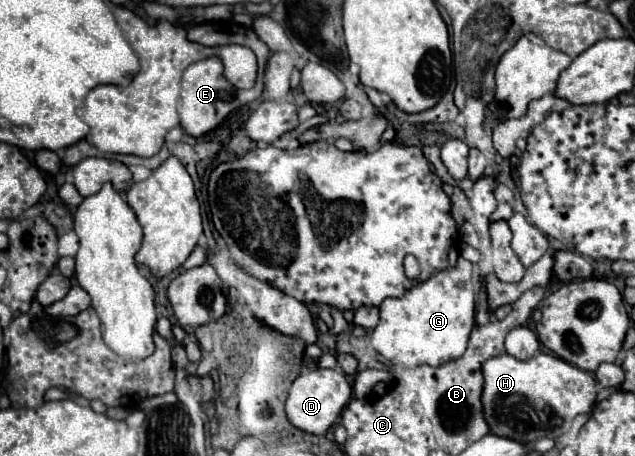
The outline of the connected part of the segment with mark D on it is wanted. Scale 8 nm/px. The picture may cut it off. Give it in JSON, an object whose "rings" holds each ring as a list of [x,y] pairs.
{"rings":[[[312,369],[312,371],[302,371],[296,381],[292,383],[292,389],[288,393],[286,399],[286,415],[288,421],[306,431],[306,433],[314,433],[314,435],[324,435],[332,423],[340,417],[342,409],[346,407],[346,403],[352,397],[352,385],[346,379],[346,373],[342,373],[340,369]]]}

